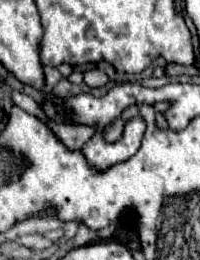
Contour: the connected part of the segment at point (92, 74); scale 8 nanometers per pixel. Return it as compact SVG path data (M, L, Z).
M89 69L89 71L85 71L85 83L89 87L103 87L107 81L109 81L109 77L107 77L107 73L103 69Z

